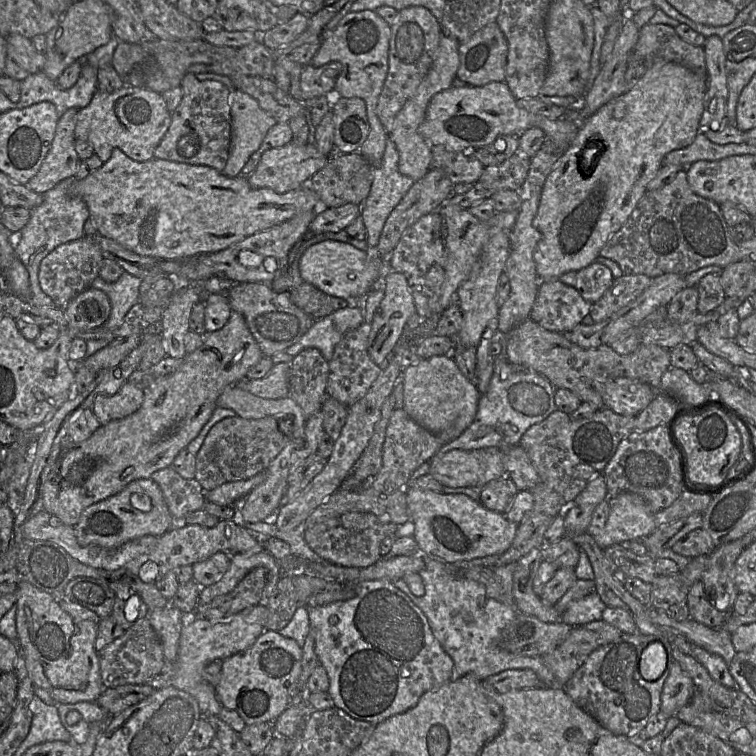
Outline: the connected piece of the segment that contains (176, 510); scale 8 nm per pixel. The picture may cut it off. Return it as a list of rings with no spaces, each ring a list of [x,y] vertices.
[[[173,467],[154,473],[151,479],[162,490],[168,510],[177,523],[184,523],[189,513],[202,510],[207,502],[198,481],[183,479]]]

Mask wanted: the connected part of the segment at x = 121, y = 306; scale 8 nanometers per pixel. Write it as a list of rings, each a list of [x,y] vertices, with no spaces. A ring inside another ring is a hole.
[[[124,271],[120,278],[113,283],[104,281],[100,276],[95,278],[91,287],[103,291],[111,303],[111,313],[105,323],[110,330],[119,328],[129,310],[139,303],[139,288],[142,279]]]

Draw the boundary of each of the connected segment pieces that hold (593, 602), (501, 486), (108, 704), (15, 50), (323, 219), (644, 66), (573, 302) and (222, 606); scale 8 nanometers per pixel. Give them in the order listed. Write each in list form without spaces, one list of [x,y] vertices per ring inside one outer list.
[[[594,591],[583,598],[572,600],[563,612],[561,622],[576,627],[598,621],[606,607]]]
[[[504,476],[487,483],[479,492],[480,501],[486,508],[505,514],[519,490],[508,476]]]
[[[123,685],[105,688],[96,703],[111,716],[115,716],[125,709],[139,704],[151,696],[155,685]]]
[[[10,34],[6,37],[7,58],[14,61],[28,73],[43,72],[46,56],[38,52],[32,41],[20,34]]]
[[[347,203],[339,207],[320,207],[309,225],[311,233],[345,230],[361,213],[362,205]]]
[[[646,24],[639,30],[638,41],[627,61],[625,73],[627,90],[632,89],[656,64],[665,64],[668,62],[684,66],[696,73],[699,77],[707,77],[708,75],[703,47],[694,46],[685,42],[678,36],[675,28],[669,25]]]
[[[559,278],[540,280],[538,293],[529,319],[554,332],[569,332],[590,314],[592,304],[581,297],[574,286],[565,285]]]
[[[252,569],[228,594],[216,597],[208,604],[197,604],[195,614],[206,620],[220,620],[259,604],[267,582],[268,570]]]

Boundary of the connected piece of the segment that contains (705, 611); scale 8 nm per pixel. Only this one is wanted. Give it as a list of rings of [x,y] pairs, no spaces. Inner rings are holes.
[[[702,580],[695,582],[689,589],[686,603],[689,608],[690,619],[711,628],[722,628],[733,610],[723,612],[713,607],[706,598]]]

